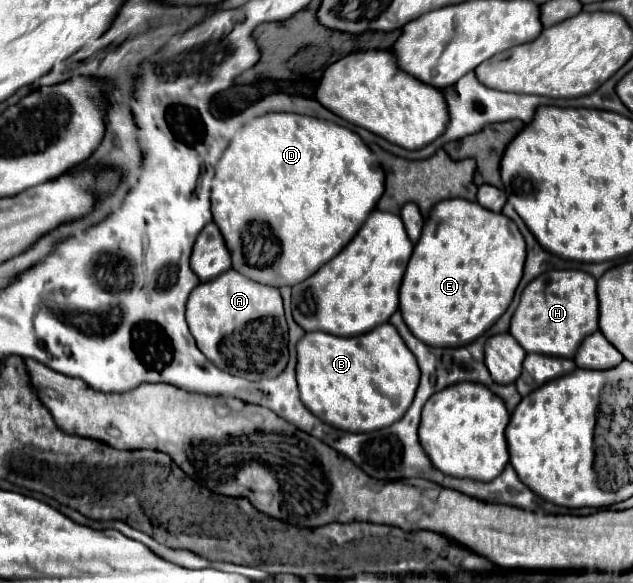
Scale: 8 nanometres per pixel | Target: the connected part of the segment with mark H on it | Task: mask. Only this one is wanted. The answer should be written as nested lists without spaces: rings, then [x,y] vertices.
[[[551,269],[533,279],[521,293],[521,301],[511,319],[509,333],[527,353],[543,353],[571,359],[581,341],[599,329],[597,279],[585,271]]]

